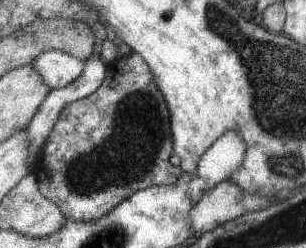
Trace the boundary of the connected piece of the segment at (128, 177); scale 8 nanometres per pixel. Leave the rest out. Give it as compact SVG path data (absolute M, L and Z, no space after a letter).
M134 53L127 57L114 58L107 62L107 75L105 76L104 84L102 84L94 94L71 102L64 107L58 122L54 125L52 132L47 138L46 146L44 146L42 150L42 158L36 162L33 171L39 178L42 192L50 200L58 203L58 206L61 207L66 218L86 222L97 221L99 218L105 217L109 212L112 212L121 202L129 199L139 190L147 189L154 185L171 185L178 182L178 179L184 174L184 171L181 166L174 166L174 164L170 162L170 156L175 154L172 131L169 104L167 103L165 94L157 85L153 71L150 66L148 66L146 59L138 53Z

